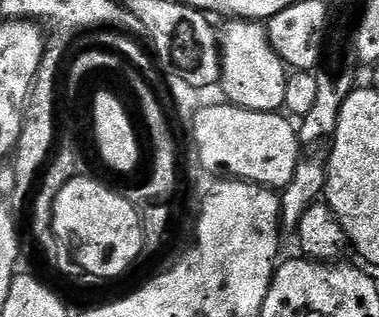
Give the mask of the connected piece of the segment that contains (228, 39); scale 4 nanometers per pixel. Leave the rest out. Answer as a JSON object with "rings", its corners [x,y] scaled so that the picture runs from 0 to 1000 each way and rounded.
{"rings":[[[607,63],[580,95],[586,151],[586,252],[580,284],[596,293],[594,319],[646,347],[741,350],[749,338],[749,278],[760,211],[712,136],[712,98],[689,69]]]}

